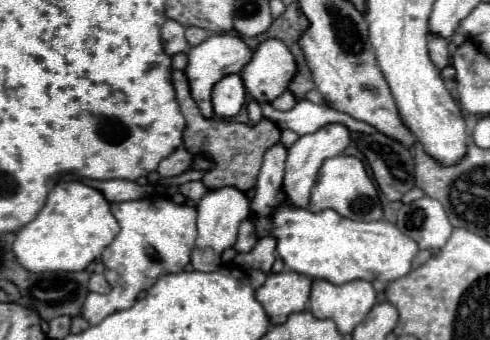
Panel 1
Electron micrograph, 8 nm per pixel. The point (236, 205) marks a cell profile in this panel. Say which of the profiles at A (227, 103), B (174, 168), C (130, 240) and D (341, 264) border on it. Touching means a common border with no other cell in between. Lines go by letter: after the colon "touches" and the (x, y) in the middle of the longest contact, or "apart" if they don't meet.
A: apart
B: apart
C: touches (197, 232)
D: touches (249, 209)

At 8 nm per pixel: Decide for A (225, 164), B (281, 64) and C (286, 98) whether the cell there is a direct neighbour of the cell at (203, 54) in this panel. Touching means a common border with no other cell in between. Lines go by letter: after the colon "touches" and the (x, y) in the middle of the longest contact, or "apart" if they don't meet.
A: touches (194, 99)
B: touches (245, 61)
C: apart

